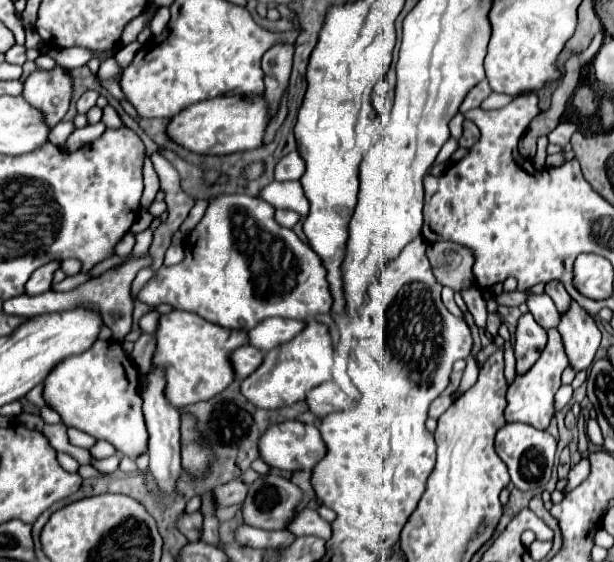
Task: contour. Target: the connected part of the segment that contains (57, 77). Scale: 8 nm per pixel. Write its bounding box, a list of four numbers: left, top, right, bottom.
[22,67,72,127]

